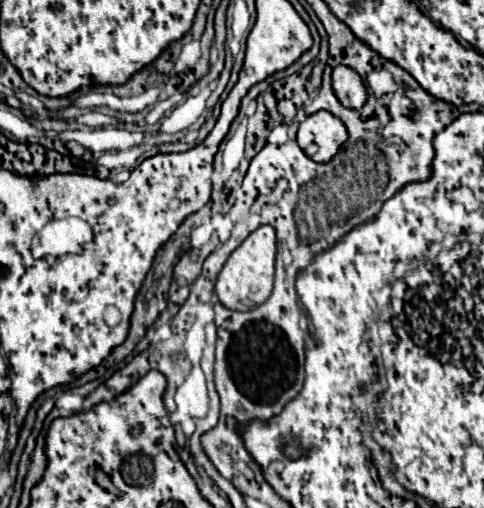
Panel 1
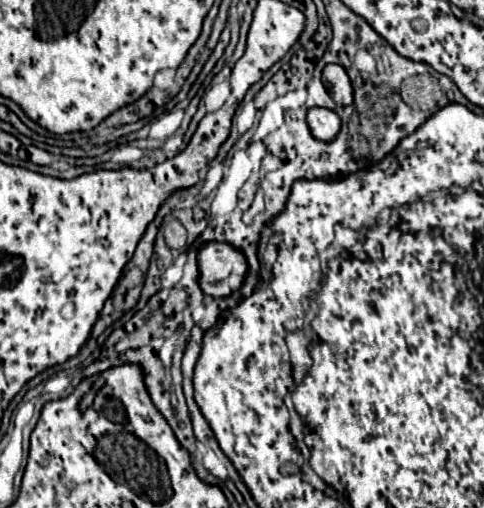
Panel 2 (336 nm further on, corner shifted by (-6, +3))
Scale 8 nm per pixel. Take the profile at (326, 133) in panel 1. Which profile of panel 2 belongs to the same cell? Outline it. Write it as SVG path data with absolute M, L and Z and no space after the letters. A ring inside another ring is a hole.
M311 107L307 111L307 123L319 141L331 141L341 127L339 115L321 107Z

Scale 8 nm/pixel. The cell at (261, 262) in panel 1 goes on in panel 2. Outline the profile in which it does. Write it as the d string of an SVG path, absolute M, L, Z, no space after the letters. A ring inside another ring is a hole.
M205 243L197 251L199 287L211 297L225 297L241 287L245 279L245 257L225 243Z

